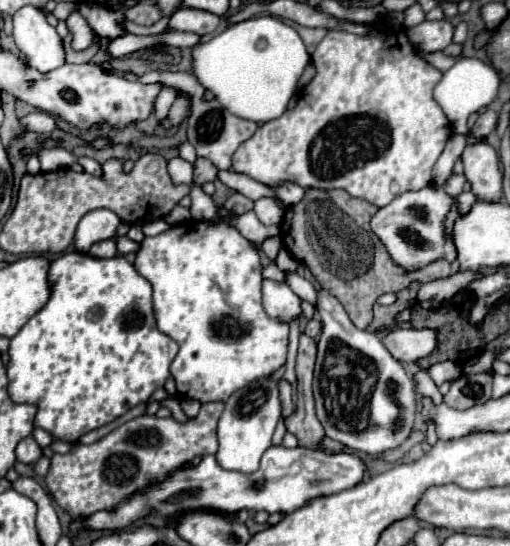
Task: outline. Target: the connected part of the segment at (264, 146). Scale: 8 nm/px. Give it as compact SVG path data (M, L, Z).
M376 24L376 28L382 30L382 38L360 38L356 34L350 34L350 32L328 30L326 38L318 44L318 48L312 54L312 62L316 66L316 76L302 90L296 108L284 112L280 118L274 118L270 122L264 122L254 132L252 138L248 138L246 142L242 142L242 146L234 152L234 158L232 158L234 172L242 172L242 174L250 176L252 180L262 182L266 186L276 186L278 182L294 182L294 184L298 184L302 188L324 188L324 190L342 188L350 196L368 200L370 204L376 204L376 206L386 206L394 198L398 198L398 194L406 194L406 190L420 190L422 186L428 186L432 182L432 168L434 168L438 156L442 154L446 140L452 134L452 128L450 128L450 122L448 122L446 114L442 112L442 108L438 106L438 102L434 102L434 98L432 98L432 90L440 82L442 72L436 70L436 68L432 68L430 64L426 64L422 58L416 56L414 46L406 38L406 28L404 26L398 26L398 24L384 24L384 26L382 24Z

